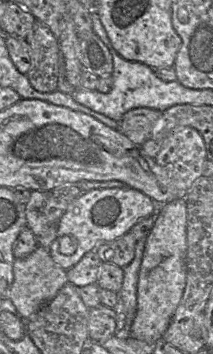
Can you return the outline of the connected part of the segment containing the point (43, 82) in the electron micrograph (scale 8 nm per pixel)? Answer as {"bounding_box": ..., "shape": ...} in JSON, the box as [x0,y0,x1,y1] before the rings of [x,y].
{"bounding_box":[26,20,60,93],"shape":[[[36,20],[26,38],[30,46],[31,68],[27,77],[33,88],[42,93],[58,90],[60,50],[58,39],[50,28]]]}

